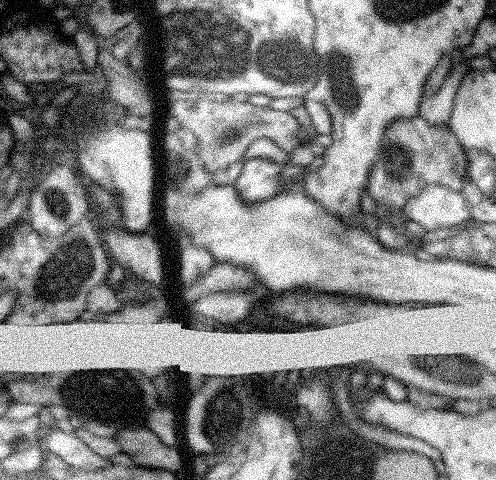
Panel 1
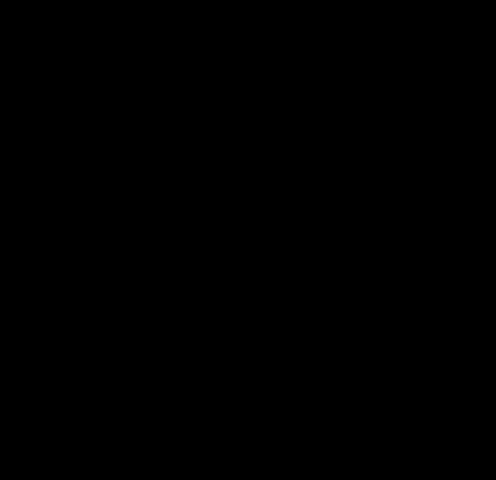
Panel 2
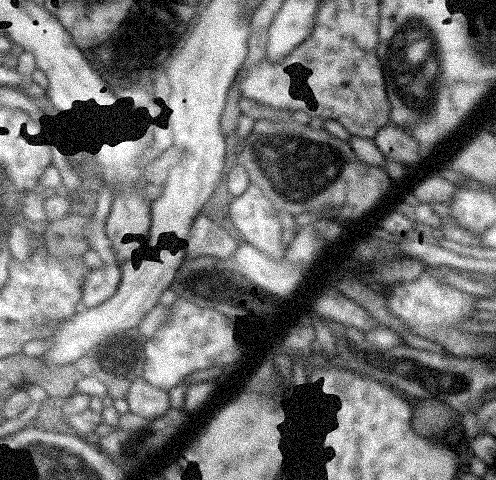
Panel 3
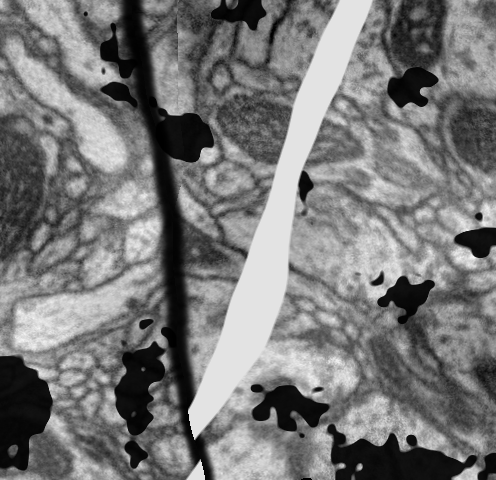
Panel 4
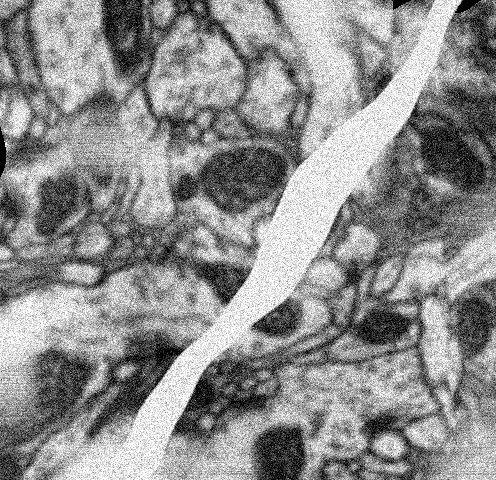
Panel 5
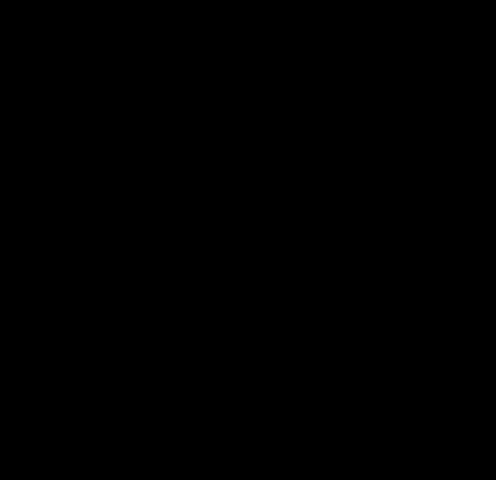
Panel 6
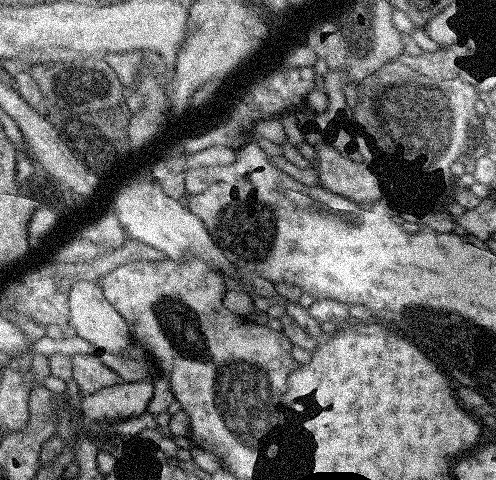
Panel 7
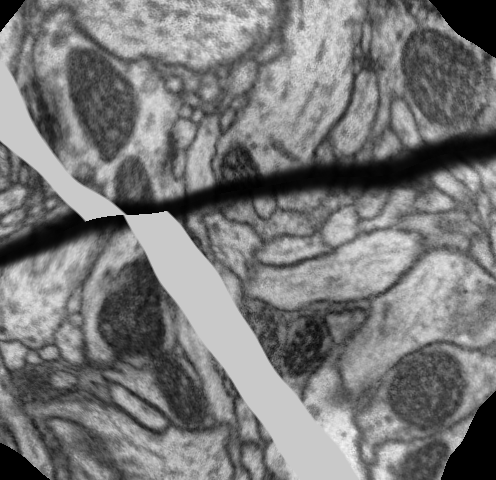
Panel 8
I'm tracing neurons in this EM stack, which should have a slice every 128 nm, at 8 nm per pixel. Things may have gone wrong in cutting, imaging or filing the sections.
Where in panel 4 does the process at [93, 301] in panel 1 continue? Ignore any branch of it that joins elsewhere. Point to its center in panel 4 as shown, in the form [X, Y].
[105, 264]

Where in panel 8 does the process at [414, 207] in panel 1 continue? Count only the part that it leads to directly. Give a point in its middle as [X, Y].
[352, 129]

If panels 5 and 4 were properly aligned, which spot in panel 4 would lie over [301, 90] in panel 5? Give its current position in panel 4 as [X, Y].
[227, 35]

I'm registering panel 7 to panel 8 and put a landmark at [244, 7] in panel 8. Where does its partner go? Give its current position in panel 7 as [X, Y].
[381, 342]

